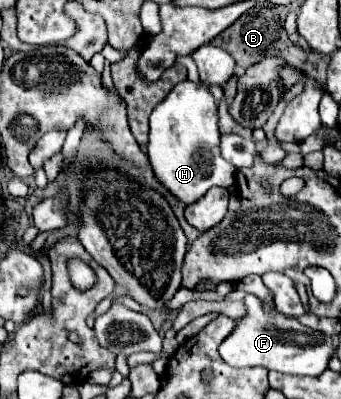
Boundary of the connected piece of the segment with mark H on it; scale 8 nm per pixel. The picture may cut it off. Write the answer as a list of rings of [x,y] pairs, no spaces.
[[[184,80],[154,108],[150,116],[148,158],[156,178],[184,204],[194,204],[212,186],[230,188],[236,168],[220,156],[218,102],[204,82]]]

